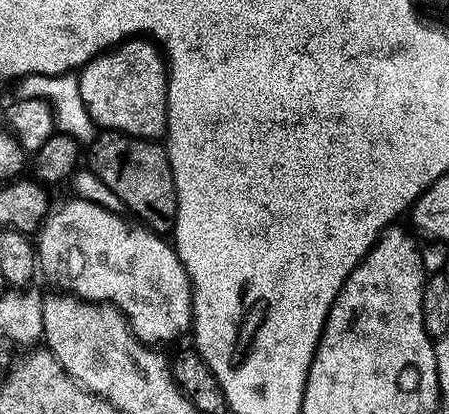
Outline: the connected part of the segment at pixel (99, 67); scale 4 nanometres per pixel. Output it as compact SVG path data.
M144 37L119 43L85 63L79 68L78 76L82 101L97 128L153 141L165 134L168 125L168 68L157 44Z

